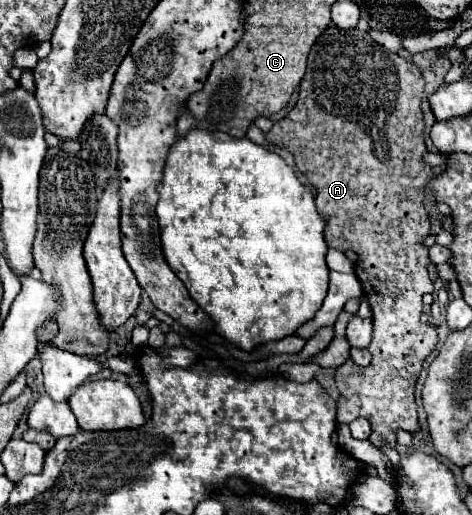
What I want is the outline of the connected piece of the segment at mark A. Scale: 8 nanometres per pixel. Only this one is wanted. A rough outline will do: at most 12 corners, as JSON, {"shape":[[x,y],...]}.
{"shape":[[331,24],[267,132],[357,254],[373,360],[337,420],[395,448],[437,328],[419,66]]}

